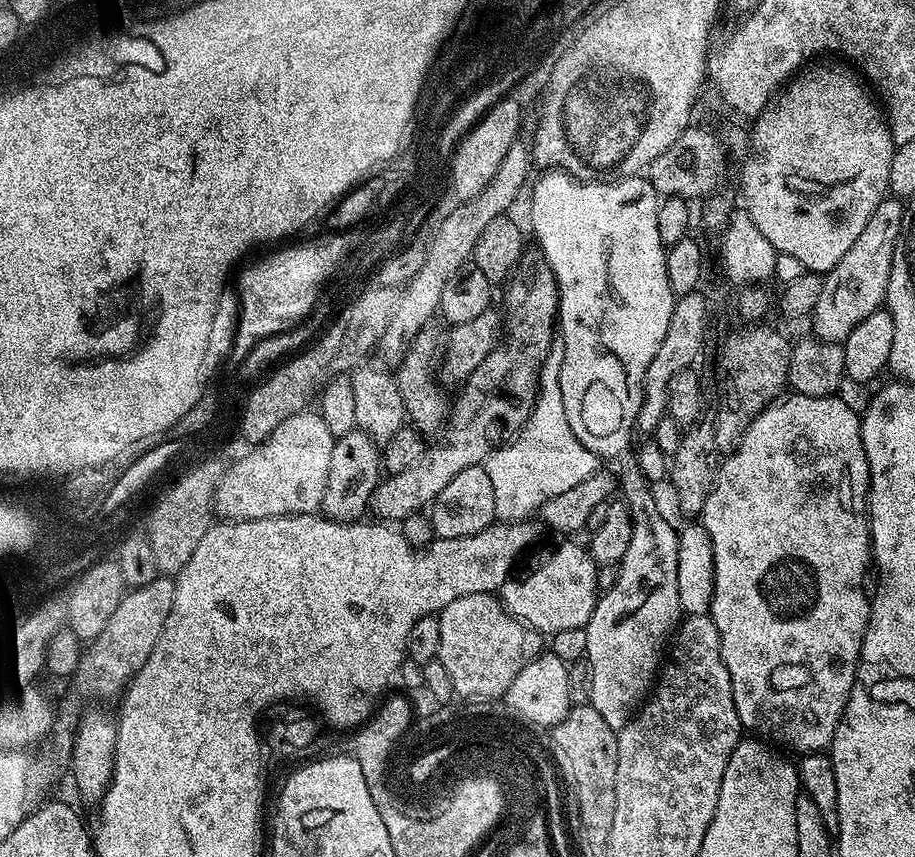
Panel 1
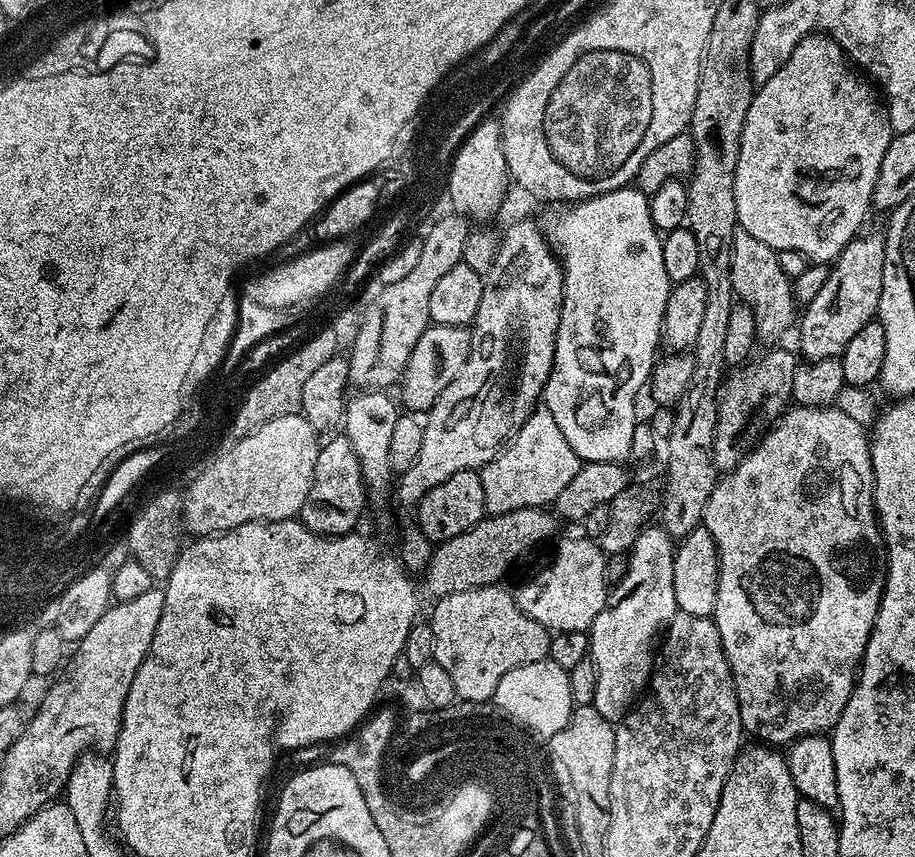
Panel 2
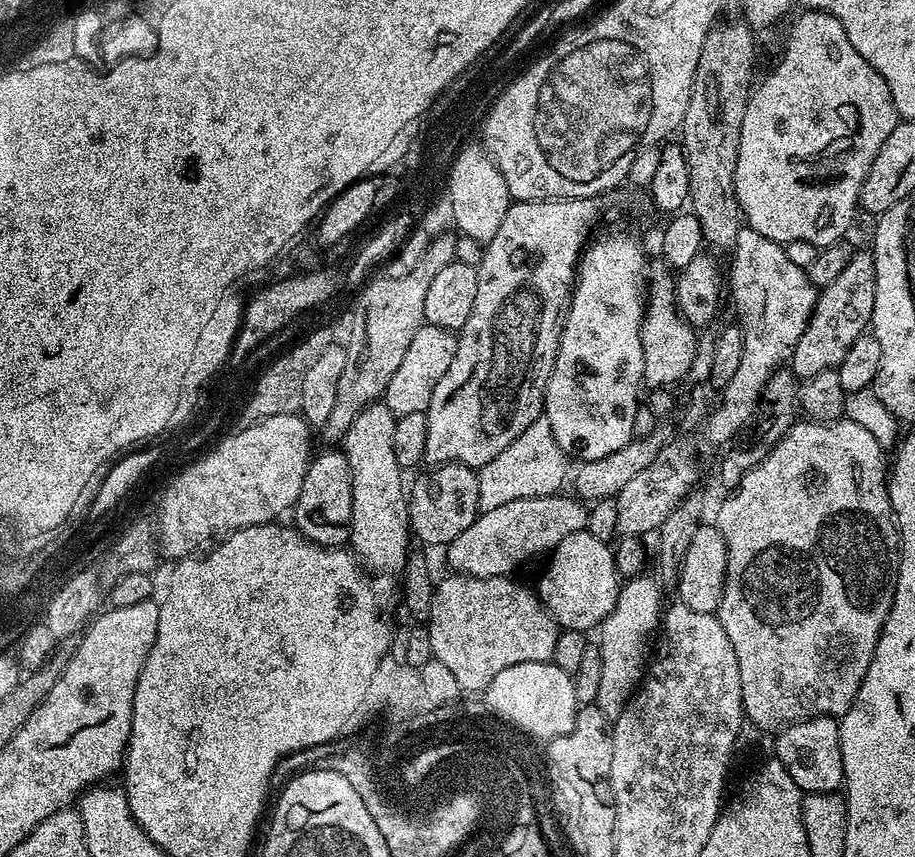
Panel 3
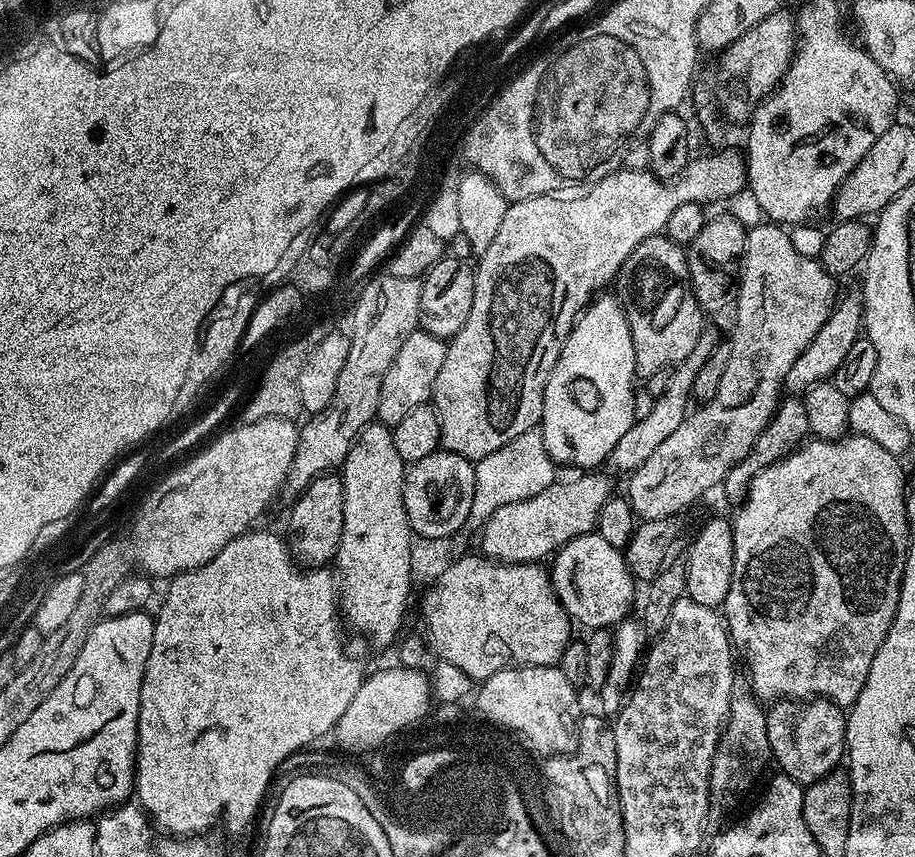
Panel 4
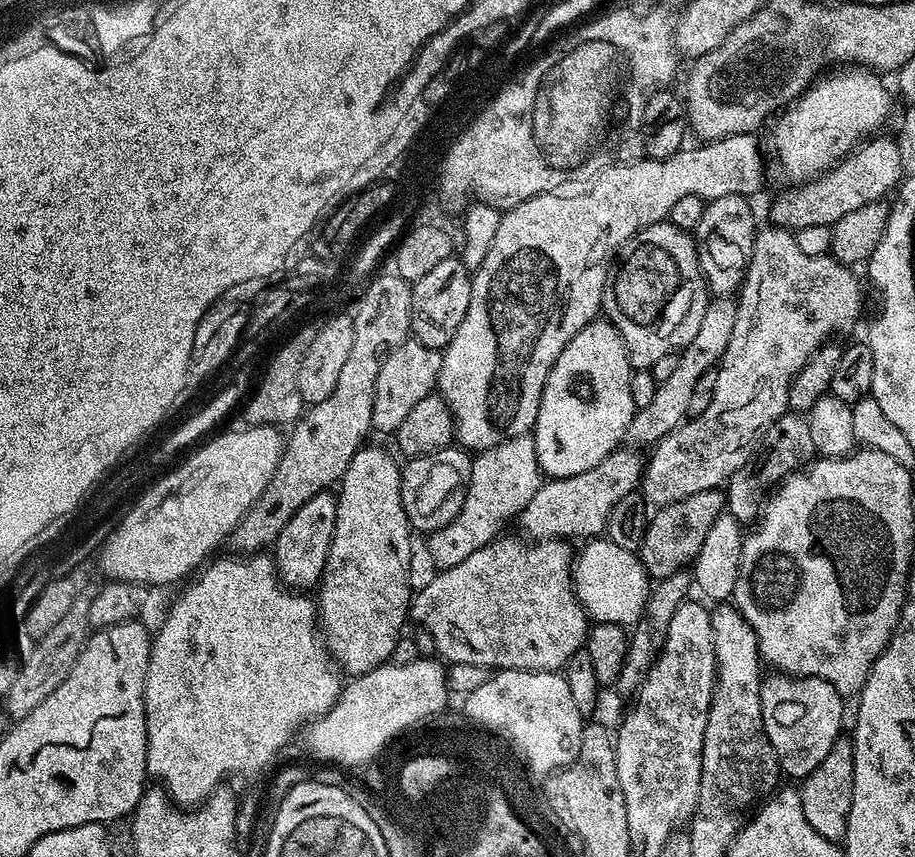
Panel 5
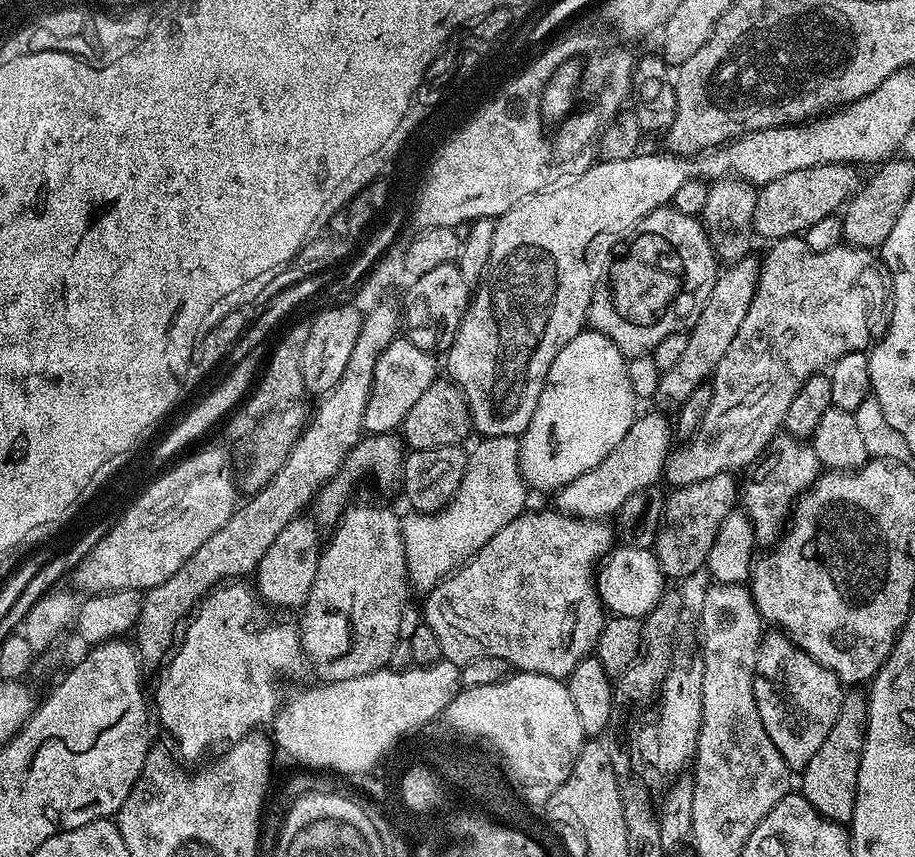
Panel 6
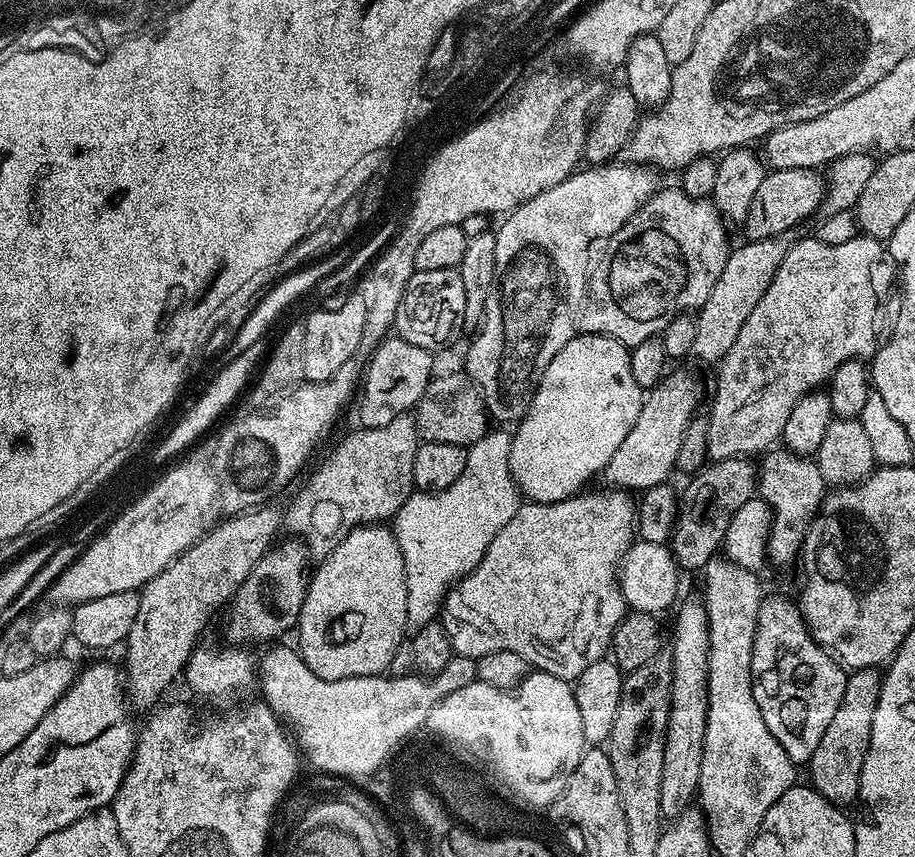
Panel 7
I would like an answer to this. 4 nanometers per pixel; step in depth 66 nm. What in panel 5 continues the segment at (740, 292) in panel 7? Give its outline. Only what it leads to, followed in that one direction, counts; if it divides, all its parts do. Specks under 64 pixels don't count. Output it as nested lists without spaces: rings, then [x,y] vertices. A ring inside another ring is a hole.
[[[716,298],[711,301],[702,314],[702,326],[698,326],[698,335],[679,353],[680,361],[674,374],[666,378],[666,382],[657,384],[654,399],[650,406],[638,408],[628,427],[627,439],[633,445],[659,444],[663,436],[669,436],[679,424],[689,419],[690,398],[694,394],[694,386],[702,374],[713,371],[724,357],[726,346],[730,346],[730,334],[734,334],[734,318],[736,317],[737,301],[732,298]],[[636,443],[636,444],[635,444]]]

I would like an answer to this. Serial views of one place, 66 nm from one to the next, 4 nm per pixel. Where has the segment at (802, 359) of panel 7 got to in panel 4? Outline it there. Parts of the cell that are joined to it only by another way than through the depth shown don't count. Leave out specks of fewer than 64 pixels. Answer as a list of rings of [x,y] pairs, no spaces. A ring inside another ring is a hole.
[[[763,223],[749,227],[744,237],[744,255],[738,265],[738,287],[734,292],[736,329],[730,337],[730,362],[726,362],[726,371],[714,398],[703,401],[697,407],[700,409],[688,415],[682,426],[678,426],[678,430],[674,430],[674,434],[670,434],[670,438],[666,438],[666,442],[662,442],[662,446],[658,446],[658,450],[654,450],[654,454],[631,473],[629,480],[632,481],[628,484],[626,497],[641,521],[676,518],[679,512],[686,511],[711,488],[719,489],[723,485],[726,474],[730,474],[730,470],[750,454],[754,442],[772,421],[776,406],[782,399],[782,385],[790,366],[798,362],[798,354],[810,346],[814,334],[818,334],[836,305],[837,277],[824,269],[819,259],[802,258],[781,225]]]

